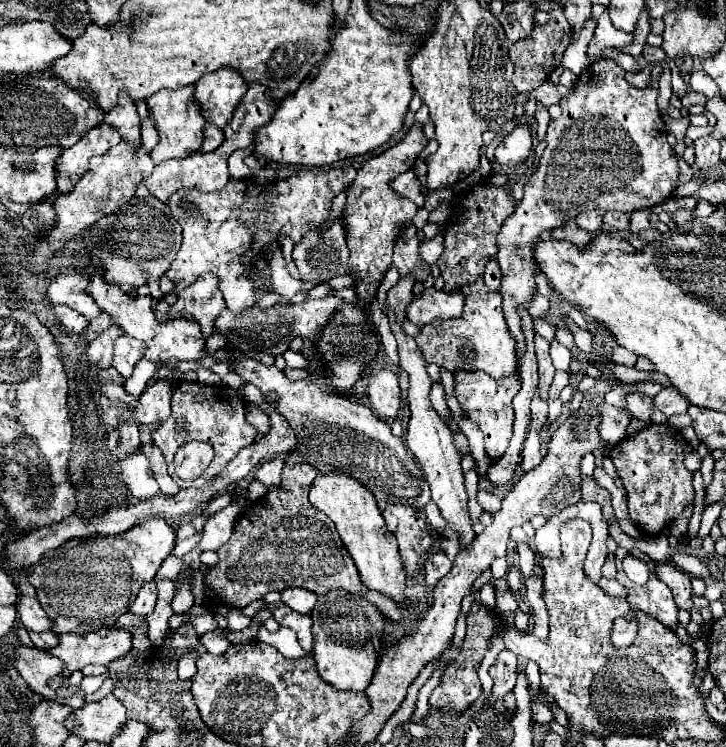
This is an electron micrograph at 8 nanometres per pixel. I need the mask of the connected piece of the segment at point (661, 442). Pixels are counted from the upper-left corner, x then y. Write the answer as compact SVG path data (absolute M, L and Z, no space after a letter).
M648 424L644 430L620 440L610 450L610 458L626 488L630 520L644 534L640 538L660 536L686 506L694 502L692 476L690 470L684 468L684 456L692 450L694 448L680 436L680 432L668 424Z

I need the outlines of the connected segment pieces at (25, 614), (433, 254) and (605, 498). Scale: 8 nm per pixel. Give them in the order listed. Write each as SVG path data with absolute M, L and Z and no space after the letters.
M18 596L16 602L16 610L20 614L22 624L32 630L32 632L54 632L52 626L54 622L48 618L48 614L44 612L44 608L40 606L40 602L36 598L26 598L26 596Z
M442 230L438 232L436 238L424 240L420 244L420 254L422 254L422 260L426 260L428 264L432 264L432 262L438 260L438 256L442 254Z
M582 476L582 500L594 500L602 506L602 514L606 520L612 520L612 506L610 506L610 492L602 488L594 476Z

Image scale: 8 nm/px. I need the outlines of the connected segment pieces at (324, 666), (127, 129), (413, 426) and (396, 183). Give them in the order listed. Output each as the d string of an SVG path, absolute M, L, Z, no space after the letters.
M332 590L330 594L318 596L316 606L310 612L312 634L314 634L314 660L320 678L336 690L364 690L376 670L378 656L382 652L384 616L360 594Z
M126 92L120 94L118 106L106 112L104 122L110 122L112 126L116 126L124 142L128 142L130 146L140 146L140 120L136 114L136 106L132 104Z
M390 322L392 332L398 340L398 352L400 352L400 366L408 372L410 376L410 390L408 390L408 404L410 404L410 422L408 422L408 434L406 434L406 446L410 452L418 458L426 480L432 490L432 500L440 508L442 518L446 524L450 524L458 534L460 534L460 546L468 548L470 542L476 538L476 532L472 530L472 520L468 516L468 496L466 496L466 486L464 486L464 472L460 466L460 454L452 444L452 434L448 426L442 422L442 418L436 414L436 410L430 404L428 392L430 392L430 376L426 374L424 358L422 352L418 350L414 338L402 334L400 322Z
M412 170L400 174L396 180L392 180L392 188L398 194L404 194L408 200L412 200L418 208L422 208L426 202L426 194L420 190L420 182Z

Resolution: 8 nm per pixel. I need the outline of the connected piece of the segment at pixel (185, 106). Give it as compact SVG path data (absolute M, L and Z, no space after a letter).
M180 86L180 90L158 90L150 98L146 98L148 114L158 130L160 142L150 152L154 164L160 164L170 158L186 158L188 154L196 152L204 140L204 116L200 112L200 104L194 98L194 86Z

